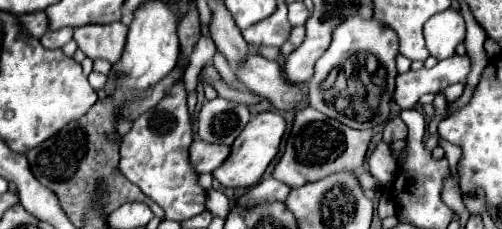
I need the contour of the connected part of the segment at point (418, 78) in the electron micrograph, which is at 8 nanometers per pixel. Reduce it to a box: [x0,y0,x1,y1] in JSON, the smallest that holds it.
[394,55,470,109]

